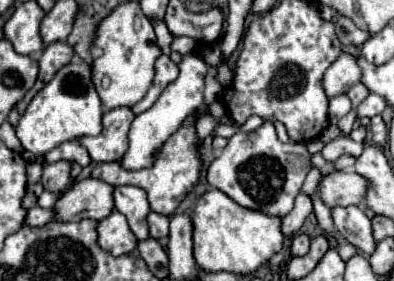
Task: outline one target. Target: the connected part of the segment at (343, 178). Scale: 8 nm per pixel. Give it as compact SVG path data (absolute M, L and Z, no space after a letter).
M330 172L320 178L318 194L328 208L352 206L364 200L368 180L356 172Z

